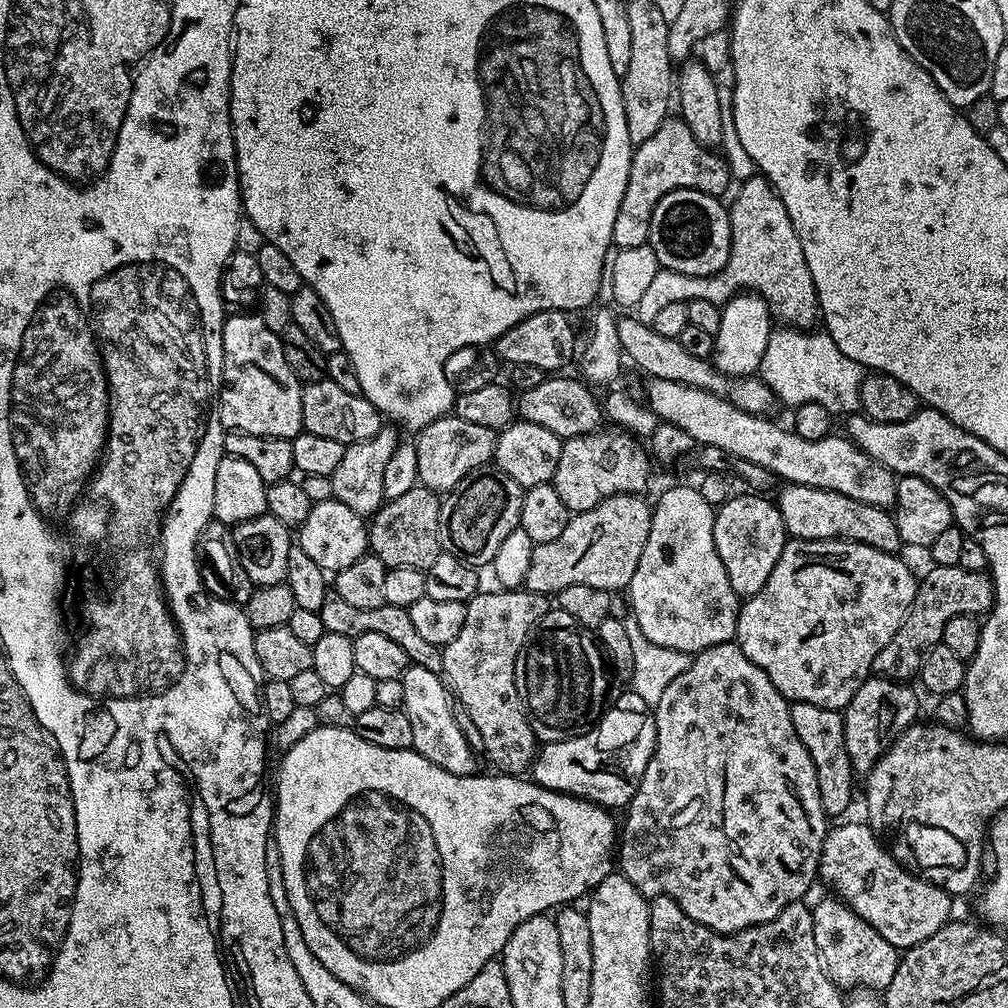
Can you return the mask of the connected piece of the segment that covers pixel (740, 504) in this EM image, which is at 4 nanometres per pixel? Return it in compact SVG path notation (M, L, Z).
M760 494L745 495L729 495L715 509L714 518L714 546L718 550L718 558L722 558L722 566L726 566L730 586L734 586L740 598L758 594L758 590L766 586L770 570L774 570L774 562L778 562L786 543L782 514L775 503L771 499L764 500L768 498Z

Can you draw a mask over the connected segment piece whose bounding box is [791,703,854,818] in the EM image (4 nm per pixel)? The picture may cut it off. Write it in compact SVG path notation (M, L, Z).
M793 703L791 709L794 730L798 738L802 738L802 746L806 746L814 762L814 770L818 774L818 794L822 798L822 810L829 818L840 816L852 804L852 779L854 779L852 763L844 741L843 715L835 708L823 708L813 704Z

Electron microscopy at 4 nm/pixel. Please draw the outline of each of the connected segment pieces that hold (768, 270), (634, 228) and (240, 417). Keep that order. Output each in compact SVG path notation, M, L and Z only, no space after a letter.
M759 174L752 177L736 192L730 203L730 226L732 227L732 245L730 258L720 272L712 276L691 276L678 274L668 268L661 268L650 282L649 288L642 293L642 302L638 302L634 315L642 323L652 325L654 317L670 302L685 303L689 300L706 298L706 302L725 305L732 296L751 290L763 296L771 309L771 315L781 325L797 330L808 330L817 323L820 316L820 303L814 290L814 278L810 278L810 266L806 266L806 254L802 242L790 222L782 198L778 198L776 189L770 181Z
M679 118L664 120L651 138L635 145L626 190L618 206L618 218L614 218L613 245L616 248L630 248L646 244L654 206L658 206L660 199L670 190L693 188L715 197L726 191L728 168L723 158L716 155L720 154L700 145L698 138L690 134L690 126L686 126L686 122Z
M259 314L229 315L225 319L222 330L222 359L224 369L220 379L220 395L214 404L214 414L225 430L283 440L292 440L299 432L304 431L300 379L294 374L294 370L290 370L290 362L286 362L286 354L282 354L282 342L279 335L266 330L266 322L262 322Z

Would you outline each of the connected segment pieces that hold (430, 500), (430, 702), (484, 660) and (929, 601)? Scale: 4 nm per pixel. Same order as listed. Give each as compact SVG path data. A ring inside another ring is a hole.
M417 486L406 490L406 494L393 496L381 503L368 524L368 546L371 555L376 556L388 568L410 566L427 570L434 566L434 558L441 554L440 547L440 505L441 497L429 488Z
M417 664L408 667L400 677L400 681L402 690L406 690L403 710L406 718L410 718L410 727L414 733L412 748L415 752L422 754L422 758L430 758L434 766L442 766L442 770L450 770L450 774L473 775L477 771L477 753L466 742L461 721L456 721L457 709L450 699L445 681L437 673Z
M523 586L518 587L518 588L513 588L511 590L495 590L495 591L496 592L487 592L487 590L481 590L477 592L476 595L473 596L471 600L467 601L468 609L466 610L466 622L462 622L462 630L458 630L458 638L454 638L454 642L445 644L443 645L443 648L442 648L442 651L444 654L444 671L442 673L442 676L443 676L443 679L446 681L447 687L450 689L451 695L455 697L455 699L458 701L458 704L459 704L458 699L460 699L461 705L459 704L459 707L462 709L462 712L463 712L462 707L464 707L464 712L466 715L468 715L468 717L466 717L467 723L473 724L474 726L478 726L478 734L482 734L482 742L484 743L484 747L482 749L483 755L486 754L489 756L490 759L492 759L492 764L494 767L496 767L493 769L495 769L497 773L503 774L505 776L523 777L525 773L527 773L529 769L531 769L532 761L535 760L536 758L536 754L538 751L538 741L537 741L536 735L534 734L534 730L532 729L532 727L530 726L530 722L528 721L528 714L524 710L524 703L522 702L522 698L520 697L520 691L516 688L516 660L518 659L518 657L520 657L520 652L524 648L525 642L528 641L528 637L531 636L532 631L536 629L536 625L539 624L542 617L546 615L547 612L550 611L550 600L549 600L549 597L545 595L545 593L531 592L528 588L525 588Z
M932 566L929 569L925 576L919 577L914 602L902 626L898 626L898 634L894 634L894 638L882 646L882 654L874 658L873 673L887 676L889 680L911 681L919 673L926 654L942 642L942 630L946 630L950 618L958 618L958 614L979 617L992 609L996 595L987 571L971 572L959 566Z

